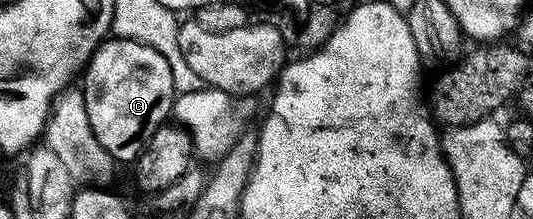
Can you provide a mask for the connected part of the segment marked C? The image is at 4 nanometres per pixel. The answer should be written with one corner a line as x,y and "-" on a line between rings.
104,39
88,60
81,76
81,87
85,98
85,114
89,114
89,126
93,126
93,134
101,146
116,162
134,161
135,156
143,148
144,142
172,115
175,107
175,83
173,70
169,70
169,62
157,50
145,46
136,40

